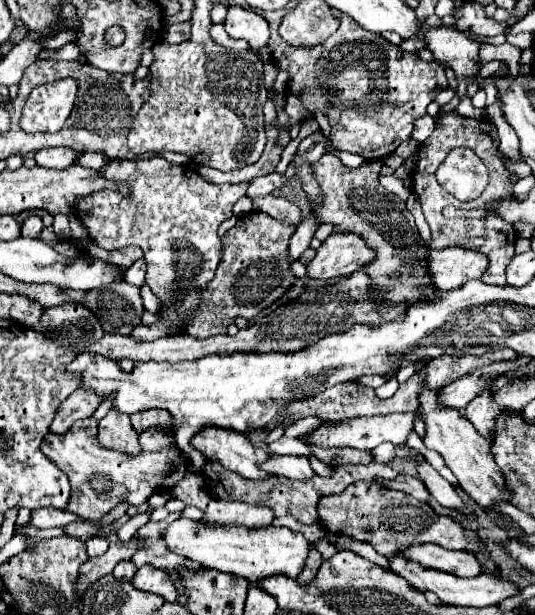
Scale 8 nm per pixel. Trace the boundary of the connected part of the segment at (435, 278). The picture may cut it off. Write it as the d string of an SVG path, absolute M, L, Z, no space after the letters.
M449 247L441 251L429 251L427 255L427 269L431 275L433 287L437 291L457 289L467 279L481 279L487 269L485 255L463 247Z

